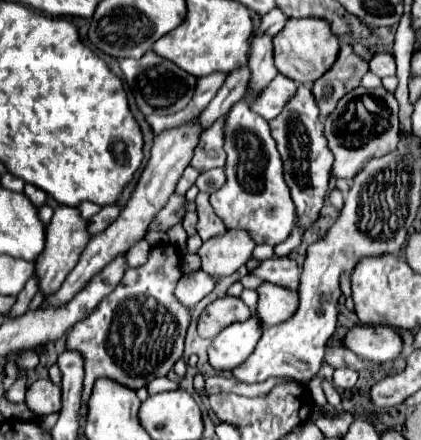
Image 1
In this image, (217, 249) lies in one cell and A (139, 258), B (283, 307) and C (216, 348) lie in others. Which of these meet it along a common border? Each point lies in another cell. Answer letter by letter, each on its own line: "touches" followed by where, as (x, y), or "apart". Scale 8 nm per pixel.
A: apart
B: apart
C: apart

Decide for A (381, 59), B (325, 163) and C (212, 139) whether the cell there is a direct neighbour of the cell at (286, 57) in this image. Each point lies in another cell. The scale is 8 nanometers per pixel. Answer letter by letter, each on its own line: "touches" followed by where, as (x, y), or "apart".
A: apart
B: touches (304, 85)
C: apart

